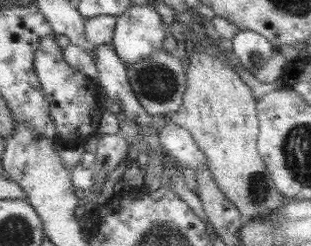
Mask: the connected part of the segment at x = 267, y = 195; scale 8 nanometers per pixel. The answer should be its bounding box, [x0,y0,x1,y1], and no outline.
[157,50,283,221]

